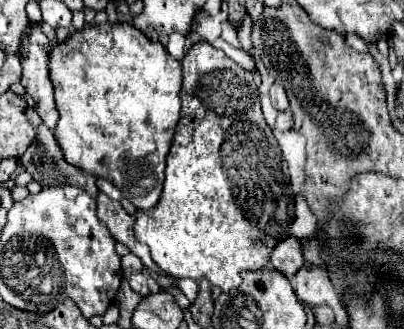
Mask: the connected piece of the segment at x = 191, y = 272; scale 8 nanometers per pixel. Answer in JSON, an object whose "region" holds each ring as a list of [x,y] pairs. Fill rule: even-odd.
{"region":[[[198,42],[186,52],[182,74],[182,112],[166,158],[164,192],[154,210],[138,212],[134,232],[136,240],[150,248],[152,260],[174,278],[192,278],[196,282],[204,278],[222,292],[228,292],[242,284],[242,270],[264,268],[274,246],[290,236],[290,226],[294,222],[290,170],[262,116],[258,86],[250,72],[212,44]]]}

